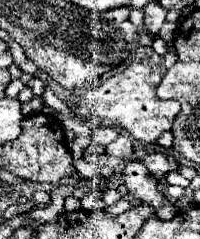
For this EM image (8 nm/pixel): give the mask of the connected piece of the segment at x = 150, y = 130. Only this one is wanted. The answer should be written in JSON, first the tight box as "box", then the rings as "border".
{"box":[37,46,180,144],"border":[[[140,46],[136,50],[134,62],[122,74],[114,74],[114,76],[106,78],[96,88],[89,88],[77,93],[62,88],[44,72],[38,72],[37,77],[43,81],[44,85],[47,83],[68,108],[69,96],[77,96],[76,100],[78,99],[79,104],[84,106],[90,114],[94,114],[100,120],[100,124],[118,126],[118,128],[126,130],[130,136],[134,136],[136,140],[154,144],[162,136],[162,132],[172,128],[172,122],[174,122],[176,114],[180,112],[180,104],[176,100],[162,102],[156,96],[156,86],[162,82],[164,72],[166,72],[164,58],[160,54],[156,54],[150,46]]]}

